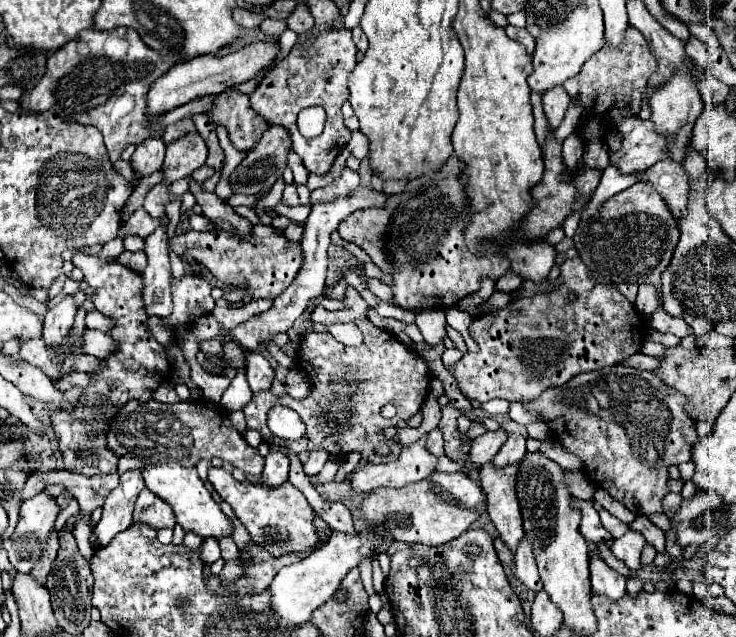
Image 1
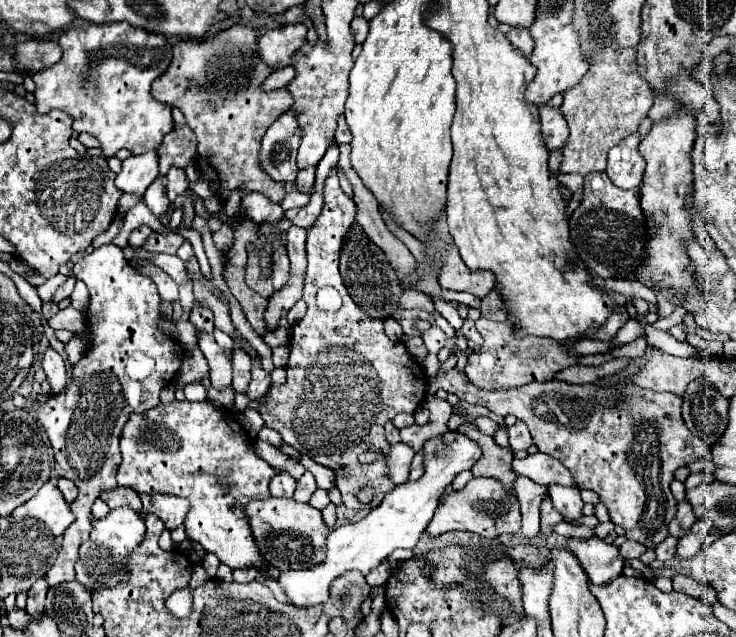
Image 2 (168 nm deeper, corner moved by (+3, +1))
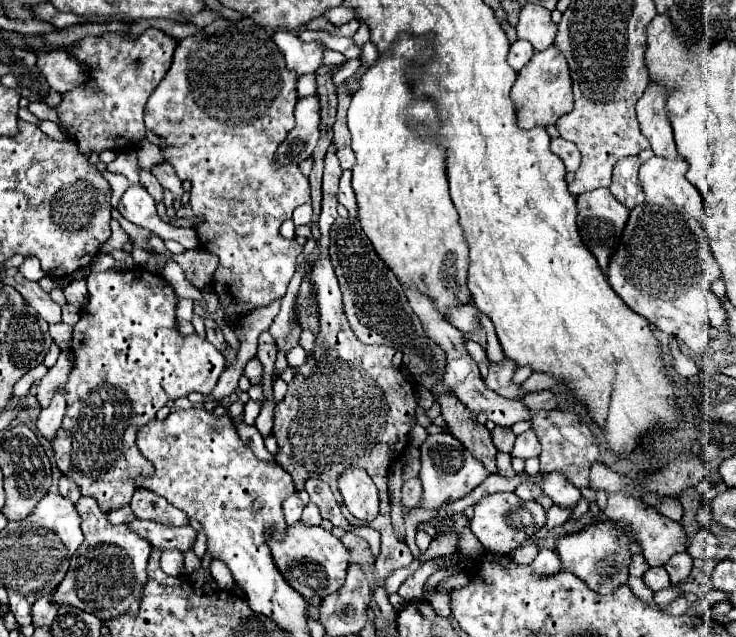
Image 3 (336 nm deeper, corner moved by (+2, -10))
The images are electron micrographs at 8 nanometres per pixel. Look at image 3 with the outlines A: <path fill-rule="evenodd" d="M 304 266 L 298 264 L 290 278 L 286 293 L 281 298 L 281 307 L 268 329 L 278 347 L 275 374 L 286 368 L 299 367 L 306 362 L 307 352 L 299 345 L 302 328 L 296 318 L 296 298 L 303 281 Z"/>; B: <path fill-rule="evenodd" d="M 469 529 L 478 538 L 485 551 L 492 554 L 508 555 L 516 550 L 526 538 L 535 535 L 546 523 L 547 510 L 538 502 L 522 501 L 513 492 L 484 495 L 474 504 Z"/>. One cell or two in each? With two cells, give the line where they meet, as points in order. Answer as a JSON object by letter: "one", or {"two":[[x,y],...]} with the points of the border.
{"A":{"two":[[298,344],[292,346],[284,354],[289,367]]},"B":"one"}

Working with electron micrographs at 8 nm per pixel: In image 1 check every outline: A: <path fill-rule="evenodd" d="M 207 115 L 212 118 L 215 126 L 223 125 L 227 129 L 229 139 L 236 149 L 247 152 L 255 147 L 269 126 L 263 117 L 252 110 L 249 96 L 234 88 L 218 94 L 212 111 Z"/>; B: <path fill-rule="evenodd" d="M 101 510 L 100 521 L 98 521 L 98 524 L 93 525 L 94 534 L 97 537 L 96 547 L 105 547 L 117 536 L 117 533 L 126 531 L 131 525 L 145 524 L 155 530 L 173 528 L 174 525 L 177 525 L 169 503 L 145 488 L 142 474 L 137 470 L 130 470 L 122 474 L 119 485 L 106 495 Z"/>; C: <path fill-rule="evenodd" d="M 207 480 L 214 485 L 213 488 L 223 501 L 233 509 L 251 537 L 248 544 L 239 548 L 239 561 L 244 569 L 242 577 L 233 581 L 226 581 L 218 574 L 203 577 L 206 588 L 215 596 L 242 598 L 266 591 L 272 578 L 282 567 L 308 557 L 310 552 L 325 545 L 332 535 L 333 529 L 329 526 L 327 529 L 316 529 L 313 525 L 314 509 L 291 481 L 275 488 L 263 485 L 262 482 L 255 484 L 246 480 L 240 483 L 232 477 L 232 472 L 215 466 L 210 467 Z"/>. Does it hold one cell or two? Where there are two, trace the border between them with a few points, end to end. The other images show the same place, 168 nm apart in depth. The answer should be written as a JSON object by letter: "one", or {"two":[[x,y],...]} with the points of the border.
{"A":"one","B":{"two":[[145,488],[135,498],[131,514],[132,524]]},"C":{"two":[[317,529],[317,540],[314,544],[280,556],[275,556],[250,538]]}}

